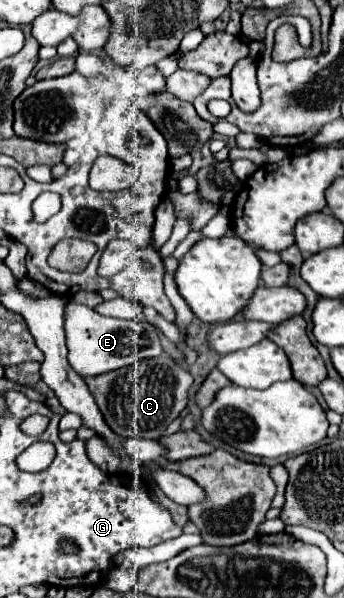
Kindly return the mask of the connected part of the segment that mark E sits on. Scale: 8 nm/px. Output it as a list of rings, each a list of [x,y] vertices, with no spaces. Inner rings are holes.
[[[70,300],[64,306],[64,332],[68,346],[68,362],[80,376],[98,376],[102,372],[130,366],[140,358],[156,358],[162,354],[160,338],[154,326],[140,324],[134,320],[102,316],[96,310]]]

